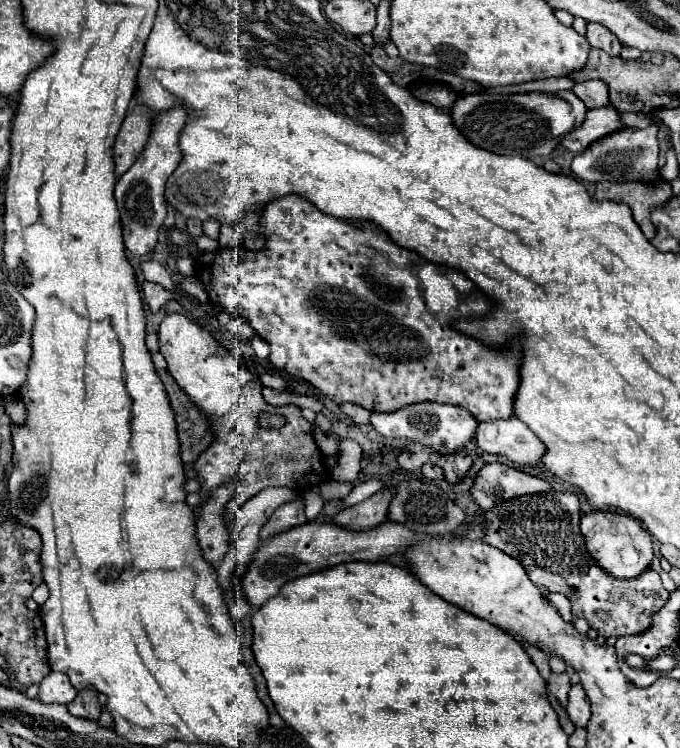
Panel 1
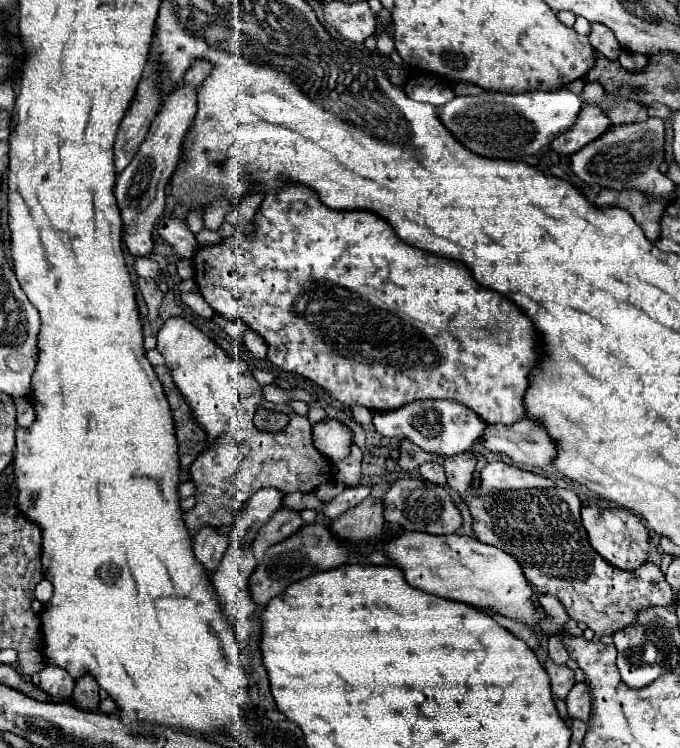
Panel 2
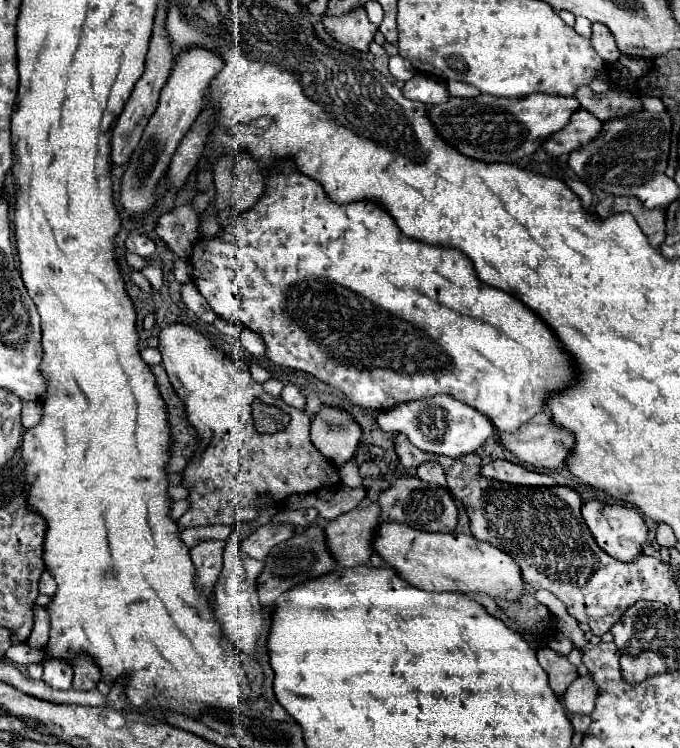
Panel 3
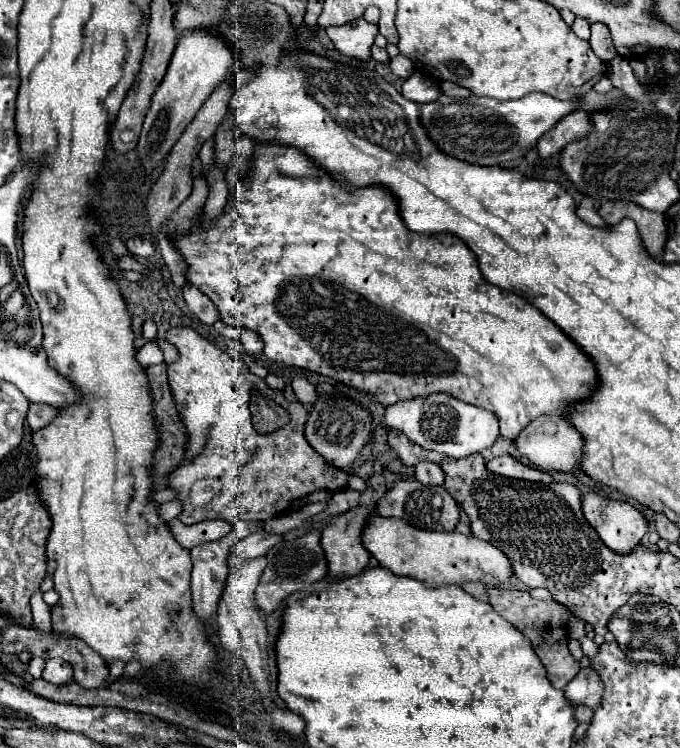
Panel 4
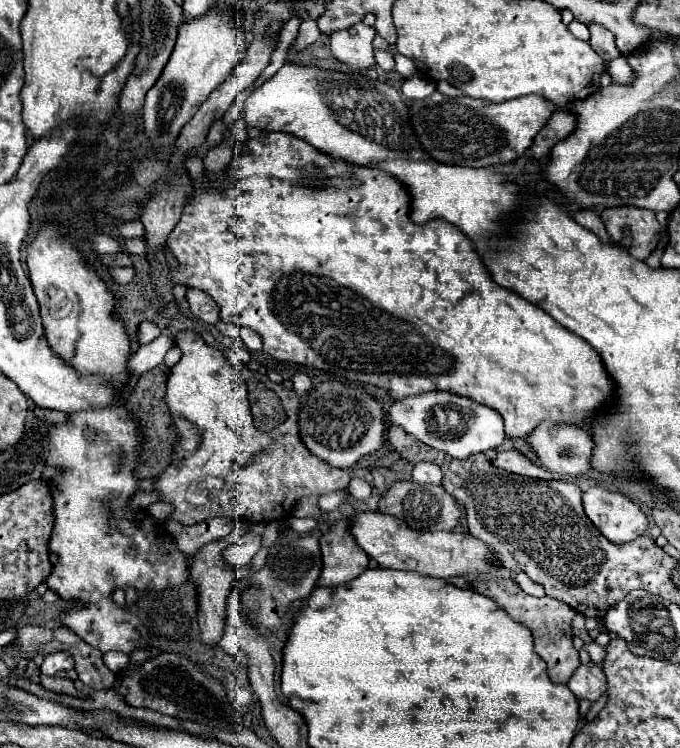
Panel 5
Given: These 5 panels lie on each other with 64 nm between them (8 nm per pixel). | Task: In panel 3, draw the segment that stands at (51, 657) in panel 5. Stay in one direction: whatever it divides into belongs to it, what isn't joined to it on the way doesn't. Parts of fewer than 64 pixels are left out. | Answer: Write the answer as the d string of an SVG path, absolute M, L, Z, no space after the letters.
M44 660L44 676L42 680L56 688L56 690L68 690L72 686L72 668L64 666L64 662L56 662L56 660Z

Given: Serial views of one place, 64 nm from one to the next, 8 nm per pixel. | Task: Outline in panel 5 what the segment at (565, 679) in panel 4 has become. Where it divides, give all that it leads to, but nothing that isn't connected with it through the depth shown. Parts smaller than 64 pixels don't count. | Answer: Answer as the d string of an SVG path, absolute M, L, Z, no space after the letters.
M488 578L488 580L480 580L476 586L476 592L492 598L500 608L504 608L508 612L508 616L520 624L524 624L534 638L534 646L538 656L548 664L548 676L554 684L566 684L570 680L570 676L574 674L574 670L580 666L580 658L578 652L572 646L572 630L570 630L570 622L576 616L576 610L572 610L568 604L560 602L560 600L552 600L548 596L544 598L534 598L530 594L526 594L514 580L508 578L500 578L500 582L496 578Z

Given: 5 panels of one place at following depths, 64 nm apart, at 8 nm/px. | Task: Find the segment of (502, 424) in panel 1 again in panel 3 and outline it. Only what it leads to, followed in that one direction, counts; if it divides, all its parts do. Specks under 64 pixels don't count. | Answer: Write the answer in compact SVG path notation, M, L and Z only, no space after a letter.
M540 412L536 416L532 416L524 426L520 426L514 434L512 432L500 432L500 430L494 430L494 436L498 440L498 444L512 452L518 460L522 460L524 464L528 464L530 468L536 468L536 470L544 470L544 468L550 468L550 470L558 470L558 468L564 468L564 458L566 454L570 452L572 448L572 434L568 434L568 430L562 430L552 422L550 414L548 412Z

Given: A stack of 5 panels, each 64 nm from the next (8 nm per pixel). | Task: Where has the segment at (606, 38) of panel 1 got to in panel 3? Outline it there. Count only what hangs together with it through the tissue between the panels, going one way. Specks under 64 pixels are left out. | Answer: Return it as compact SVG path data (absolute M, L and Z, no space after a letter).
M592 24L592 46L606 62L616 62L620 58L620 50L616 46L616 40L612 32L604 24Z

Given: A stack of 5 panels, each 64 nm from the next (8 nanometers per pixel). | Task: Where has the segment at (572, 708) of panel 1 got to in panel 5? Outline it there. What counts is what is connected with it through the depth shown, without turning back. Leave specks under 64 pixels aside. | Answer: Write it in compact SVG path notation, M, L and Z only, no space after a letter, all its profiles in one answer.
M588 662L582 664L576 674L570 678L568 688L574 692L574 696L578 700L588 700L588 702L596 702L604 692L606 692L606 678L604 672L600 670L600 666Z

